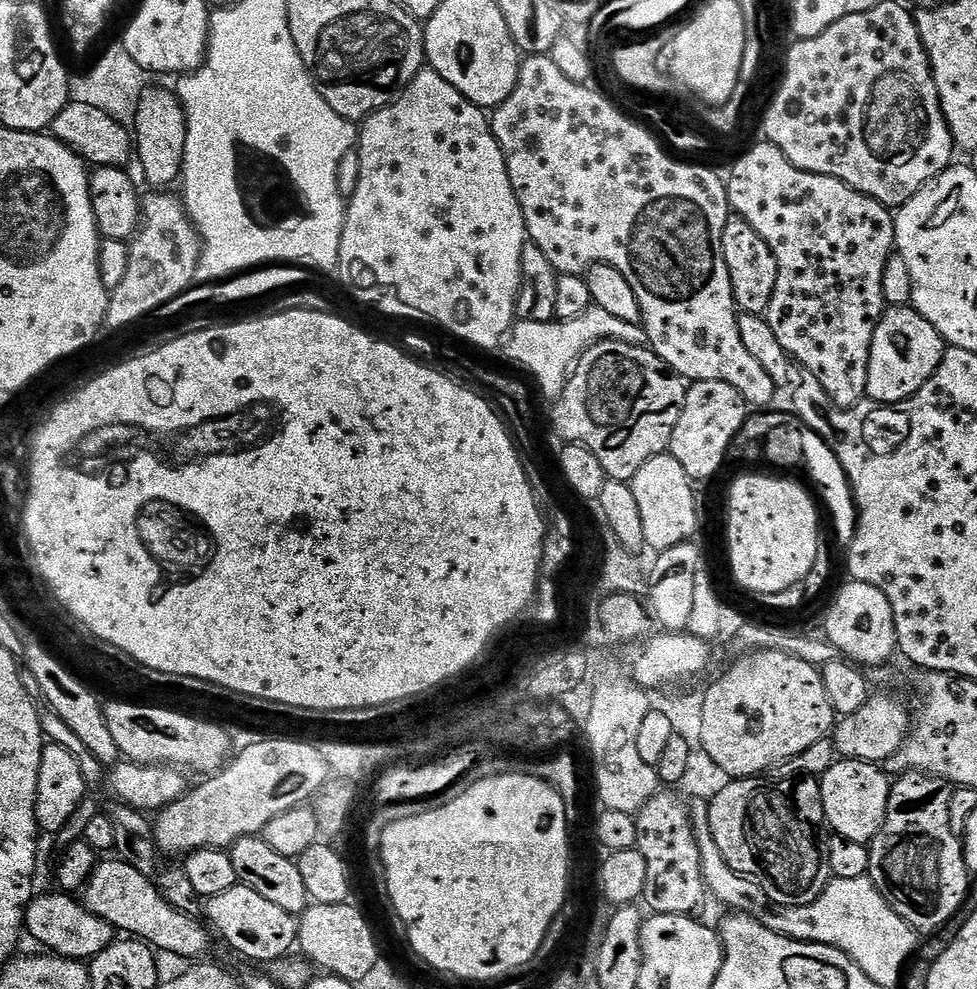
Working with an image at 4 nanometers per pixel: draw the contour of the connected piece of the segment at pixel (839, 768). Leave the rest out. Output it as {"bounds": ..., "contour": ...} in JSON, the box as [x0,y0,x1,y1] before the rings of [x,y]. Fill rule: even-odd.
{"bounds":[819,759,892,845],"contour":[[[837,759],[835,764],[819,777],[822,806],[827,827],[835,835],[850,838],[850,842],[871,845],[882,830],[888,813],[892,793],[889,773],[880,764],[867,764],[864,760]]]}

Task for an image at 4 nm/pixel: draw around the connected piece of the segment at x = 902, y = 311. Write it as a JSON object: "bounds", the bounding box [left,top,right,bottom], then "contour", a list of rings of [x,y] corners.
{"bounds":[866,306,946,404],"contour":[[[892,306],[876,323],[866,378],[867,399],[897,404],[910,399],[936,373],[946,351],[944,339],[911,306]]]}

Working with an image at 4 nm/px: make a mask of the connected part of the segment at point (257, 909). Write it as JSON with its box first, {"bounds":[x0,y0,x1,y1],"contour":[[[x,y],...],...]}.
{"bounds":[207,882,297,962],"contour":[[[237,882],[226,894],[207,897],[208,920],[207,923],[216,927],[216,932],[237,952],[248,960],[268,960],[275,962],[285,959],[288,952],[297,947],[296,926],[297,917],[292,916],[286,910],[274,906],[262,898],[262,894],[250,890],[247,886]]]}

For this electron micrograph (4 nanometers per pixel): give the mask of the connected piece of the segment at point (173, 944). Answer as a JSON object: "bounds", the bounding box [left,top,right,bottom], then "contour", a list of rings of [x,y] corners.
{"bounds":[82,859,208,962],"contour":[[[101,859],[84,884],[82,903],[90,914],[96,914],[98,918],[110,922],[117,933],[142,940],[157,953],[169,952],[172,956],[181,956],[188,960],[184,962],[196,962],[207,957],[204,956],[208,952],[205,925],[200,925],[193,915],[179,912],[160,893],[152,876],[134,870],[134,866],[130,866],[125,860]]]}

